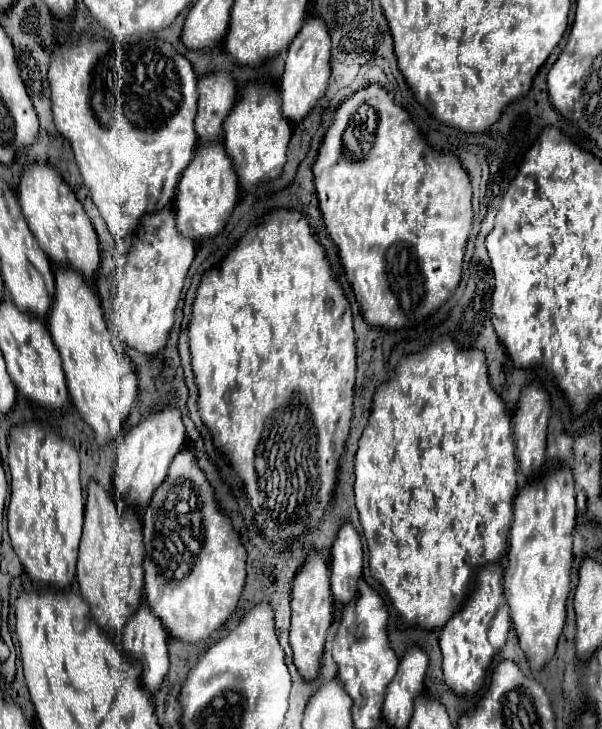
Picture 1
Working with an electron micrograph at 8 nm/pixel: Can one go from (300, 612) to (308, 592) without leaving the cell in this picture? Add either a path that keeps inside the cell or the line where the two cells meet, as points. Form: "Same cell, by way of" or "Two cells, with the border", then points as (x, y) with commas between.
Same cell, by way of (305, 602)

